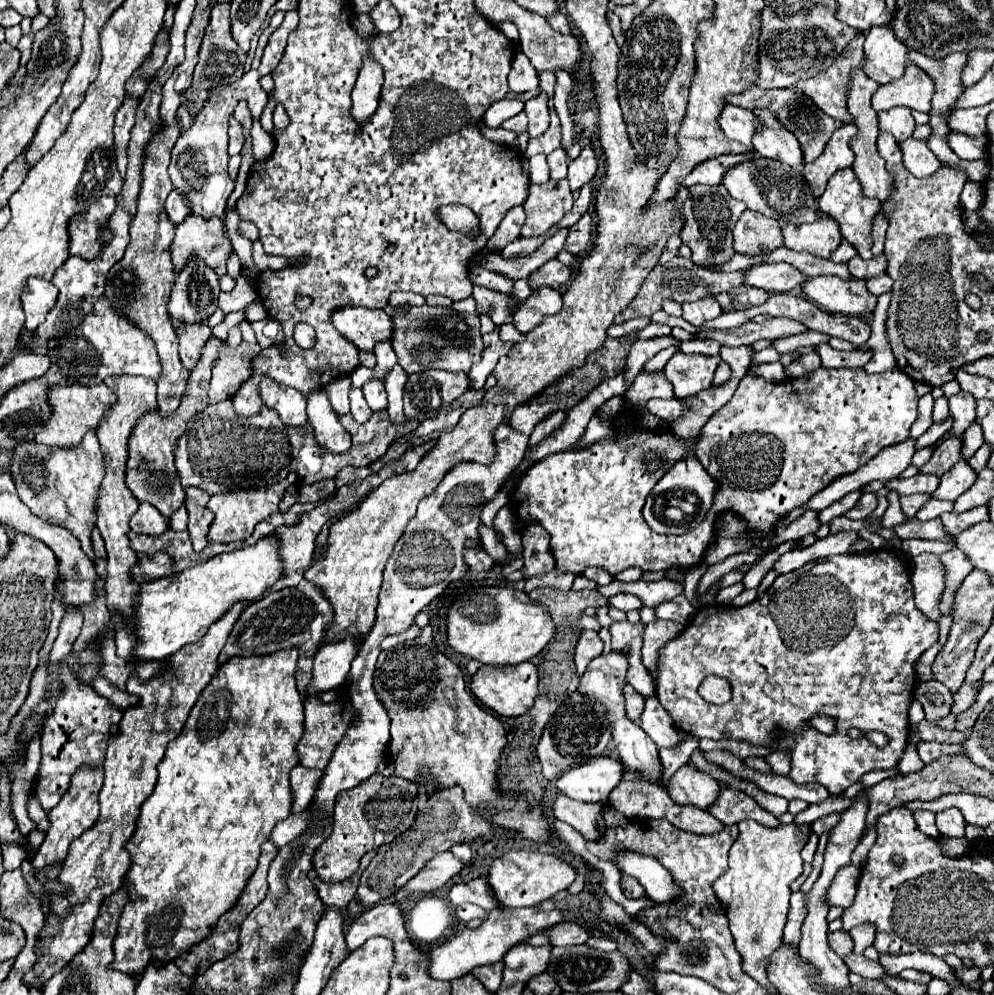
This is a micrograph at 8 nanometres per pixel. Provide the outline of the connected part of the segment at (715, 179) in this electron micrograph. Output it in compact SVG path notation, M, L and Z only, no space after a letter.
M727 154L727 156L719 156L719 158L709 158L701 164L697 164L683 180L683 186L693 186L693 184L711 184L711 186L719 186L723 172L727 172L727 168L731 168L731 164L743 162L743 160L751 160L753 154Z

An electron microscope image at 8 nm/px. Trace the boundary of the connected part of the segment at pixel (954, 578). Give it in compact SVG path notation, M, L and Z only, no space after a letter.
M957 548L941 554L939 560L945 566L945 590L943 590L943 596L941 596L941 602L939 602L939 610L943 615L950 615L955 592L957 592L959 584L963 582L963 578L973 568L971 568L971 564L967 564L967 556L963 556L963 552L959 552Z

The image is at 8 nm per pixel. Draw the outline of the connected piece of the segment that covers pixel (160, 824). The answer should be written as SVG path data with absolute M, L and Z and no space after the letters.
M283 650L283 652L275 652L271 656L251 656L251 658L243 658L243 660L231 660L227 664L223 664L219 668L219 672L215 674L215 678L207 684L207 688L203 690L203 694L199 696L197 704L193 706L183 732L169 742L169 748L165 752L165 758L159 764L159 778L155 784L153 794L145 800L145 804L141 806L141 816L137 820L137 830L131 836L131 840L125 844L125 850L131 856L131 866L125 872L125 886L127 886L127 896L129 902L125 904L121 916L119 916L119 924L117 924L117 936L113 942L113 952L115 958L111 962L113 970L125 972L133 978L141 976L145 972L145 968L157 960L159 966L175 960L177 956L189 952L195 944L199 944L203 938L207 938L211 934L211 930L215 928L219 916L223 916L225 912L229 912L235 902L239 900L247 880L251 878L251 874L257 868L257 860L259 860L259 848L263 842L269 840L273 828L277 822L285 820L291 814L291 804L293 804L293 796L291 796L291 788L289 788L289 772L299 764L297 756L295 756L295 744L301 740L303 736L303 700L297 692L295 686L295 668L297 668L297 652L293 650Z

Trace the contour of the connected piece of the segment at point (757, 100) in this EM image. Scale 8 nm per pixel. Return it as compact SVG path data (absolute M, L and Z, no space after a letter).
M751 86L751 88L743 90L741 94L727 94L725 102L735 104L735 106L743 106L747 110L751 110L751 108L755 108L759 104L765 104L767 108L771 108L773 112L777 112L779 120L787 126L787 130L791 130L797 136L797 140L801 144L801 150L803 150L805 164L811 162L811 160L815 160L823 152L823 148L825 148L827 140L831 138L831 134L843 124L843 122L839 122L839 120L835 120L835 118L819 112L819 108L815 108L813 104L807 104L807 100L799 100L799 96L795 96L795 92L791 92L791 88L763 90L759 86Z

